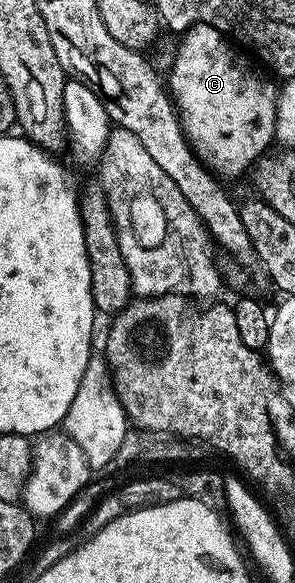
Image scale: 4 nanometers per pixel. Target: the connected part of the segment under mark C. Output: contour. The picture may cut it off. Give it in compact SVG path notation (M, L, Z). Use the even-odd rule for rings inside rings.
M191 25L179 41L182 42L174 49L174 62L168 67L168 93L176 106L182 130L194 152L219 178L238 177L275 144L279 90L276 85L274 89L275 82L269 76L258 77L257 71L236 50L230 49L226 34L216 27Z

